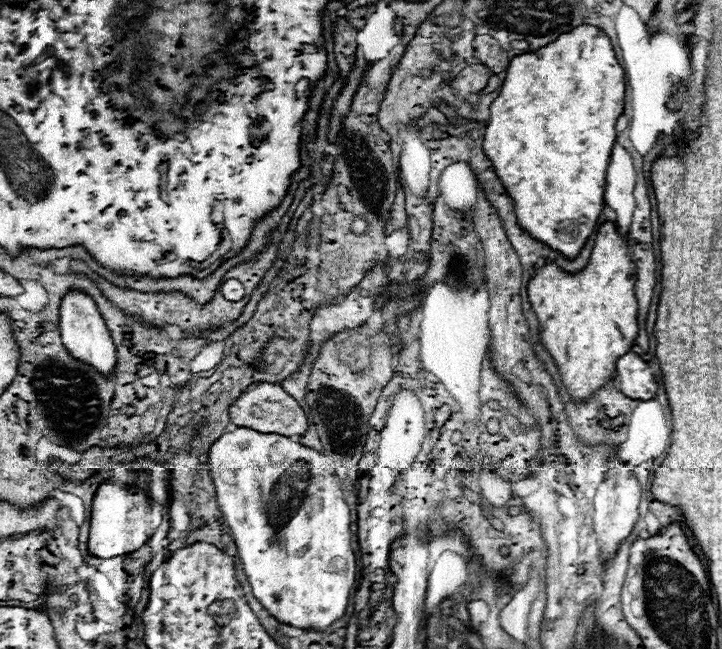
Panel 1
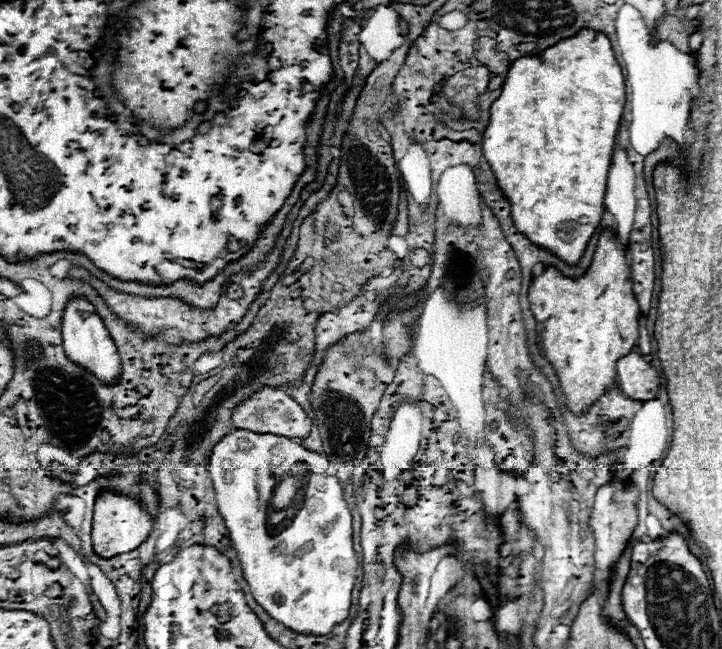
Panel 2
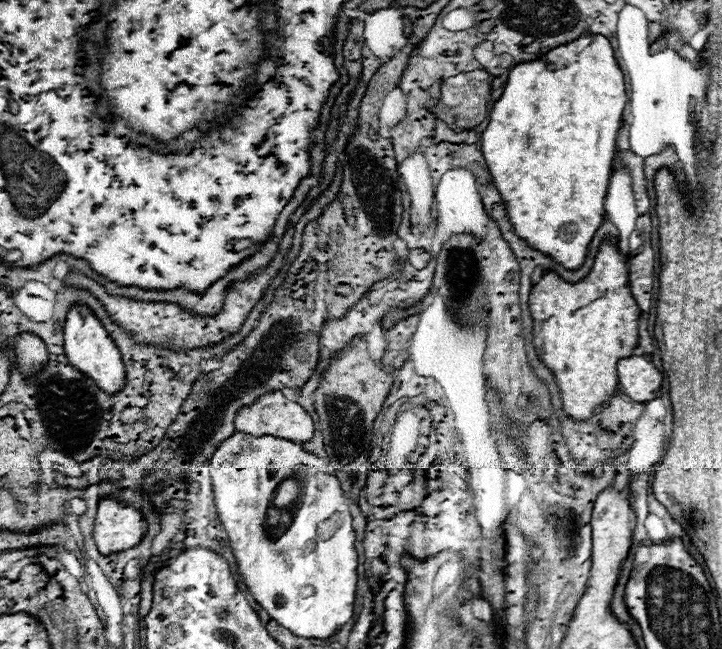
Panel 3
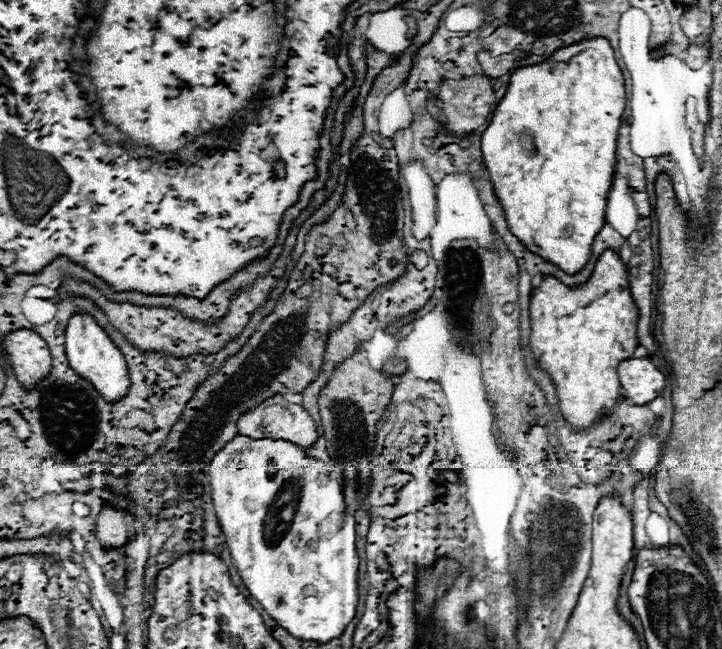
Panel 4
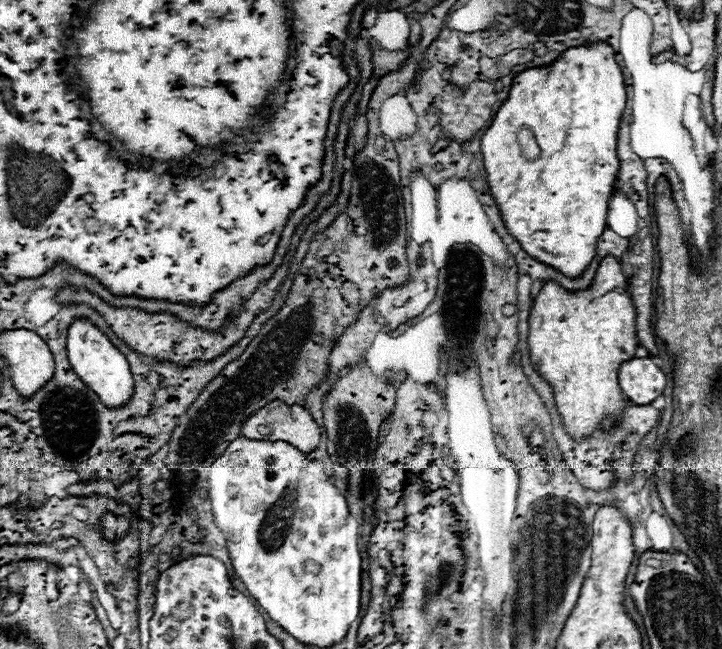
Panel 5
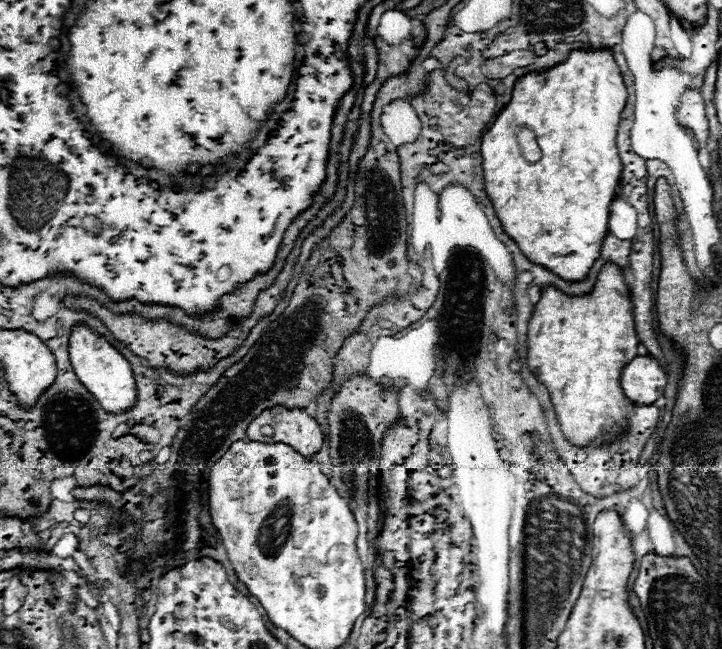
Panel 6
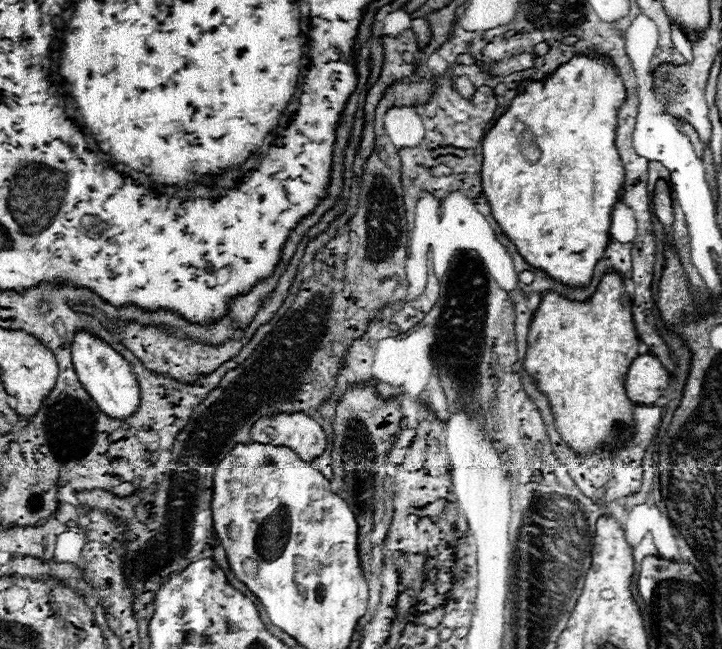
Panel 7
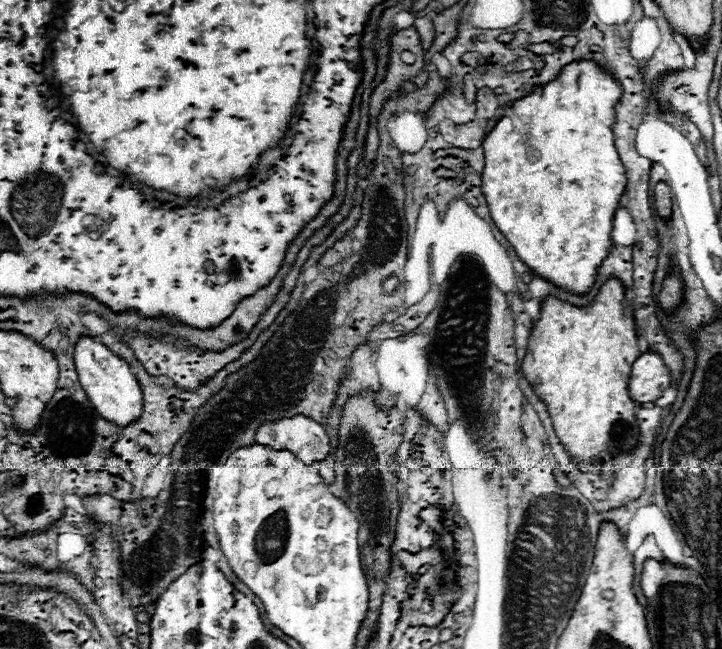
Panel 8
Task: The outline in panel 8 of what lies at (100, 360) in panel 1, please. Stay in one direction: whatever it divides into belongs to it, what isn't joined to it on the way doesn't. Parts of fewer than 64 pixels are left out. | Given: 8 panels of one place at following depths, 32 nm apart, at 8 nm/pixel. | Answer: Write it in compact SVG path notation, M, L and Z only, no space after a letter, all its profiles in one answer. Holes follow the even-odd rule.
M80 336L74 346L74 366L82 388L86 390L88 398L92 400L100 416L104 416L106 420L114 420L120 426L126 426L140 416L142 412L140 384L132 374L130 366L120 356L116 356L110 348L106 348L102 342L98 342L92 336Z

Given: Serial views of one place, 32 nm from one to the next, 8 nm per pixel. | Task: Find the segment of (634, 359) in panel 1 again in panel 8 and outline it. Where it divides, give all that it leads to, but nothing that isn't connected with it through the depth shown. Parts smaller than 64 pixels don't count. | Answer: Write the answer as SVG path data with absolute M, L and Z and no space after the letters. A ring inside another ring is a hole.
M644 352L634 364L628 380L628 394L634 402L656 402L670 386L670 370L656 352Z

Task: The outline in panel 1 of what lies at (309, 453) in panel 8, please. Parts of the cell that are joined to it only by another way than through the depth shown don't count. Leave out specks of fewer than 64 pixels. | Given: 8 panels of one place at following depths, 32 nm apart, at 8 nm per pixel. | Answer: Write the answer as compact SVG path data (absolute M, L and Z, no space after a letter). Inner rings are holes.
M252 382L246 392L238 396L238 400L230 406L230 418L236 426L254 428L256 432L266 434L282 434L282 436L302 436L308 428L308 418L300 404L284 392L282 386L270 382Z

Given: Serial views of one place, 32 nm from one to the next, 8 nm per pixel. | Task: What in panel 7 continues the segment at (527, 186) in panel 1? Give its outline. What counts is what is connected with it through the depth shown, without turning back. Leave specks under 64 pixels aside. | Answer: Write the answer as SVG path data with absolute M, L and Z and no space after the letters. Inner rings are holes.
M576 54L572 56L566 64L558 66L548 78L544 80L524 80L520 84L524 90L518 92L514 96L514 100L510 102L508 110L496 120L496 124L490 128L490 132L484 134L482 138L482 156L484 156L484 164L482 164L482 188L484 194L490 202L492 208L492 216L498 220L502 232L516 244L518 252L526 258L528 264L542 268L544 272L548 272L550 276L554 276L556 280L568 284L568 286L584 286L590 282L592 278L592 270L594 264L602 258L608 236L610 236L610 216L612 216L612 206L618 200L622 186L624 186L624 166L622 160L618 156L616 150L616 126L618 126L618 110L626 98L626 88L622 84L622 78L616 70L616 66L612 66L608 56L584 56L584 54Z

